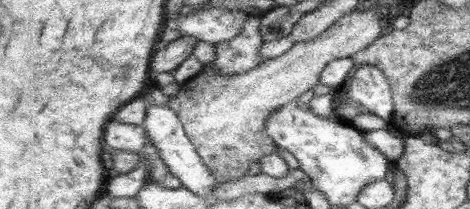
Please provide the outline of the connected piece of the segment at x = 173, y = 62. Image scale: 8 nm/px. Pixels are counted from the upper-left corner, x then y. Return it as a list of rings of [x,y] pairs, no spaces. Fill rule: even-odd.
[[[182,35],[157,50],[151,65],[152,73],[171,72],[178,69],[187,59],[192,57],[198,38]]]

